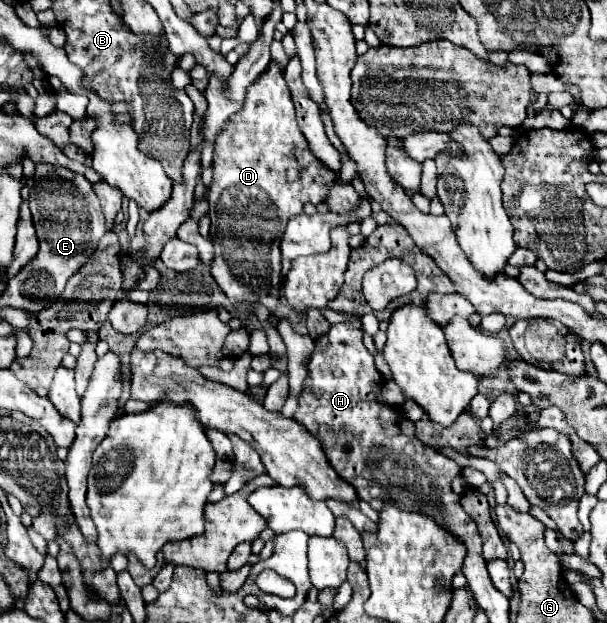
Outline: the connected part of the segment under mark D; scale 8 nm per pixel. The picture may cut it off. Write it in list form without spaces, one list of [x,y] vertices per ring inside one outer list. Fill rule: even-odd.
[[[269,65],[269,69],[259,77],[259,81],[255,81],[249,89],[247,89],[247,97],[245,97],[245,103],[243,103],[243,109],[239,113],[235,113],[227,127],[219,133],[219,137],[215,139],[215,159],[213,159],[213,183],[211,187],[207,189],[207,199],[209,199],[209,219],[211,219],[211,243],[215,245],[215,257],[211,261],[211,275],[215,277],[217,285],[225,291],[225,295],[231,299],[231,305],[235,309],[235,313],[253,313],[253,307],[243,307],[243,305],[257,305],[261,303],[263,307],[269,309],[271,315],[275,315],[277,311],[277,301],[281,297],[281,287],[283,287],[283,275],[281,275],[281,249],[279,249],[279,243],[281,243],[281,237],[285,233],[285,227],[287,227],[287,221],[293,217],[293,215],[301,215],[303,213],[303,205],[305,203],[313,203],[313,205],[319,205],[325,197],[327,197],[327,189],[333,185],[335,181],[335,175],[323,167],[323,163],[319,163],[319,159],[309,151],[309,145],[307,145],[307,139],[303,137],[303,133],[299,131],[299,127],[295,125],[295,107],[293,107],[293,101],[291,101],[291,95],[289,95],[289,89],[287,89],[287,83],[283,79],[283,73],[277,65]],[[237,239],[253,239],[253,243],[237,243]]]

